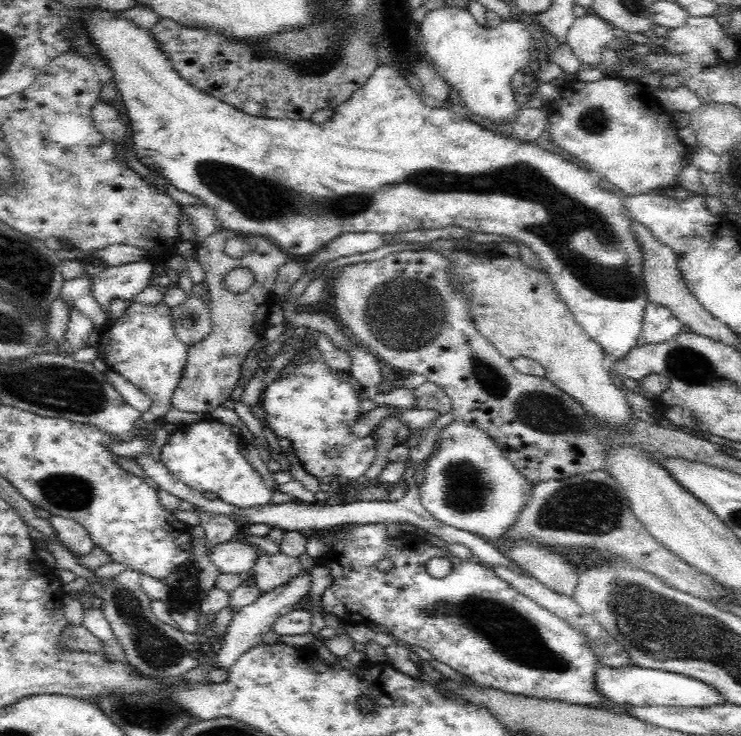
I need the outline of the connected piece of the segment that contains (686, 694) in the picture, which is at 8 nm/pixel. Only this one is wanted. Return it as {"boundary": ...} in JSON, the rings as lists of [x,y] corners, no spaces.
{"boundary":[[[630,664],[623,667],[599,665],[596,668],[596,689],[613,704],[627,708],[632,706],[708,707],[723,705],[724,695],[714,687],[688,675],[665,670],[642,668]]]}

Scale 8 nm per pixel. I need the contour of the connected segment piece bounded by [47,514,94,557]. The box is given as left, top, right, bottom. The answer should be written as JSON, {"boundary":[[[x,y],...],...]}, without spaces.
{"boundary":[[[55,514],[47,515],[47,517],[52,528],[56,531],[59,542],[69,551],[83,557],[94,550],[94,541],[79,522]]]}

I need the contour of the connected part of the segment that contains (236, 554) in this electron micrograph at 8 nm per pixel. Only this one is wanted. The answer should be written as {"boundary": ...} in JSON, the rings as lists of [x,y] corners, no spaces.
{"boundary":[[[235,539],[212,546],[207,554],[221,574],[240,574],[253,568],[260,551],[253,544]]]}

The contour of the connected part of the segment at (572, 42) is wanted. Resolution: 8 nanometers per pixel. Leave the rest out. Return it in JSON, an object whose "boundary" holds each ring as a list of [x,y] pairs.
{"boundary":[[[597,15],[576,18],[567,34],[567,43],[581,63],[595,66],[602,62],[602,52],[618,47],[614,27]]]}

